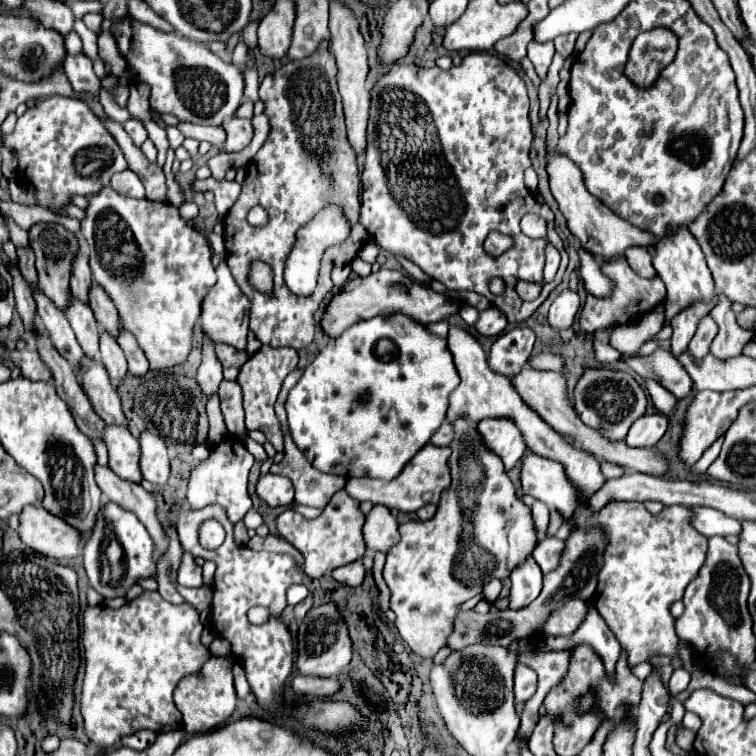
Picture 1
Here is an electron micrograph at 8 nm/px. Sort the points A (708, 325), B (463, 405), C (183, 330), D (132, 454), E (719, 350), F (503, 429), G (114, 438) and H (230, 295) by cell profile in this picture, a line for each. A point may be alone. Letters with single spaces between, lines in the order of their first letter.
A
B
C
D G
E
F
H

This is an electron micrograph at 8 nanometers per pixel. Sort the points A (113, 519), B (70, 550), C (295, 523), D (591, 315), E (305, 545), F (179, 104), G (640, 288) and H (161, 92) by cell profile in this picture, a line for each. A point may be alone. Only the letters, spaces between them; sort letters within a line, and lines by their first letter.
A
B
C E
D G
F H

